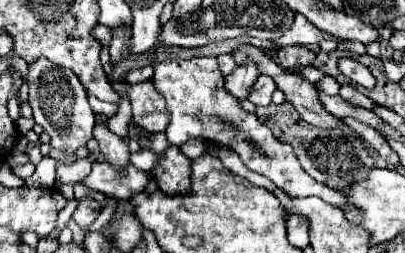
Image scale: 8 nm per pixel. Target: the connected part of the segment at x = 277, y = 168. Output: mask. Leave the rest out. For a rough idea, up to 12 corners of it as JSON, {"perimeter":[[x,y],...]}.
{"perimeter":[[215,57],[155,61],[169,144],[231,147],[291,197],[363,213],[223,87]]}

